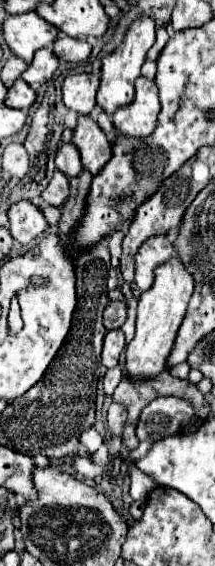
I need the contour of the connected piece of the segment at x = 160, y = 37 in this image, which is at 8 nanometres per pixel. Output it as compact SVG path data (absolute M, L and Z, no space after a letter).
M158 28L158 30L156 30L156 44L150 48L148 60L156 62L156 60L158 60L158 54L164 50L166 42L168 42L168 32L166 32L166 28Z

